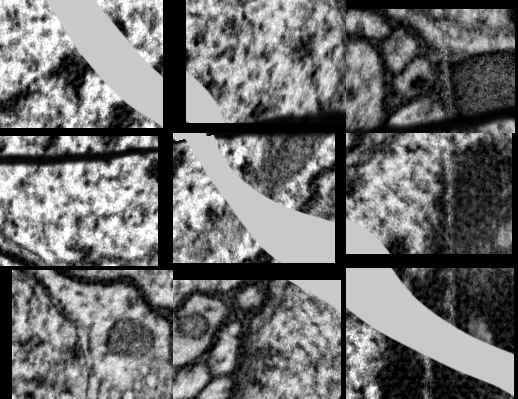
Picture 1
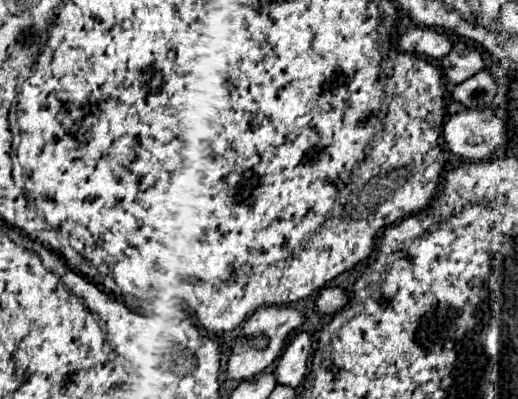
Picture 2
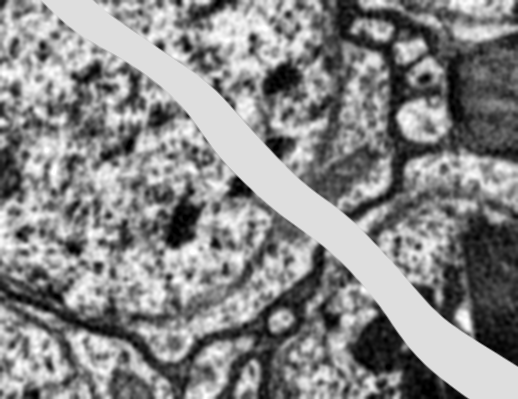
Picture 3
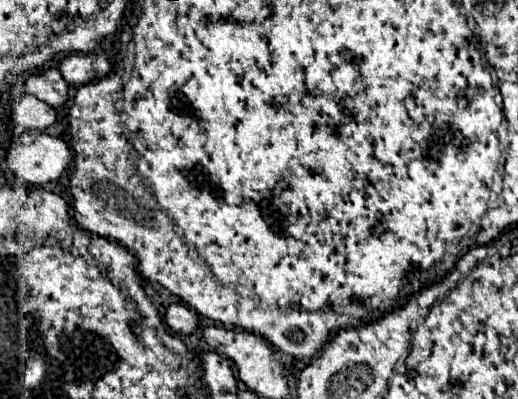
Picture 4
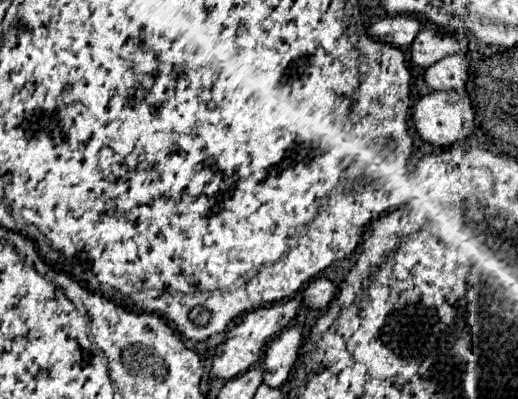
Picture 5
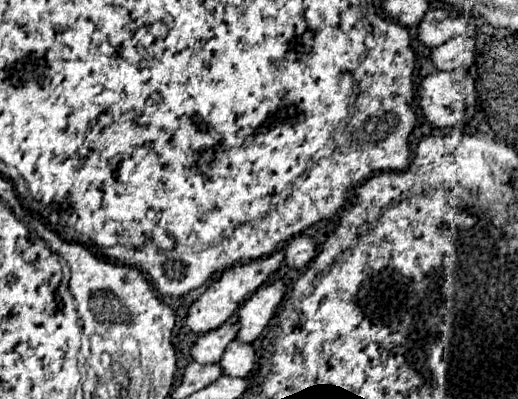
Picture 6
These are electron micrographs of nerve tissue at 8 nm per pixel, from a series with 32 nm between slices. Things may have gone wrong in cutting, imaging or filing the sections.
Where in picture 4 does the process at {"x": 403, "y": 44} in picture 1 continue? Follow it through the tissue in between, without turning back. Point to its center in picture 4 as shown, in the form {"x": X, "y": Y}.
{"x": 46, "y": 85}

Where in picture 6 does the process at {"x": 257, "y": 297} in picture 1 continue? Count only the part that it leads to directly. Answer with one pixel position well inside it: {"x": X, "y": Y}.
{"x": 300, "y": 252}

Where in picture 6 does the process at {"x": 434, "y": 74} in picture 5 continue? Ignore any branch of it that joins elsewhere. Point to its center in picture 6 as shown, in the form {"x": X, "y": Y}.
{"x": 458, "y": 53}

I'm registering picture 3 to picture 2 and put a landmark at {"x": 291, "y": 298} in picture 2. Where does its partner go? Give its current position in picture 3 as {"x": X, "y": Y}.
{"x": 236, "y": 326}

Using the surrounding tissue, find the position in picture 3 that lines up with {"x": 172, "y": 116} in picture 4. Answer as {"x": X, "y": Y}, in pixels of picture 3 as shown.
{"x": 294, "y": 86}

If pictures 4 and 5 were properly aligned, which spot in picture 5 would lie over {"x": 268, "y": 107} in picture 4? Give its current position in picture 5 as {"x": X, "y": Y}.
{"x": 222, "y": 87}

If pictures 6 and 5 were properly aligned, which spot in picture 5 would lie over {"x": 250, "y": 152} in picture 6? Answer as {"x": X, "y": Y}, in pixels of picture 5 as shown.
{"x": 266, "y": 194}

